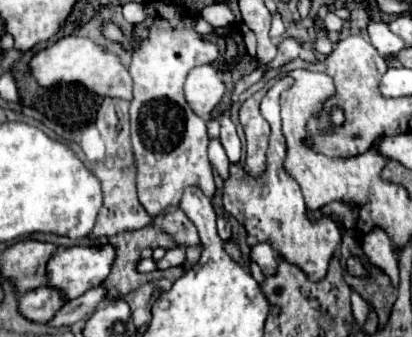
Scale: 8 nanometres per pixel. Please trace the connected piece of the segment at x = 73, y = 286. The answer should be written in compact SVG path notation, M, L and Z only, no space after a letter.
M110 243L92 247L66 247L48 261L48 279L50 279L48 285L64 291L66 299L76 299L84 295L88 289L104 283L104 279L112 271L114 259L116 259L116 247Z

